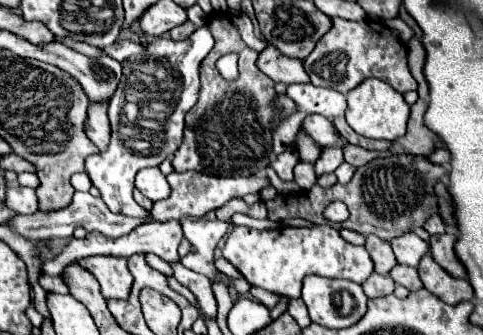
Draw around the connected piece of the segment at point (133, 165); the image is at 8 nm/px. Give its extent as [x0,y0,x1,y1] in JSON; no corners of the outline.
[85,26,213,222]

